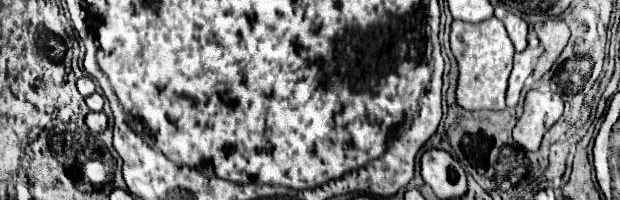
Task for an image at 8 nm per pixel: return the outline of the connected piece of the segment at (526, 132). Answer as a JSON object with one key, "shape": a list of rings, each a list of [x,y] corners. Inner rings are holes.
{"shape":[[[530,90],[524,100],[524,112],[514,126],[514,140],[524,150],[538,150],[542,136],[562,116],[564,102],[556,92]]]}

